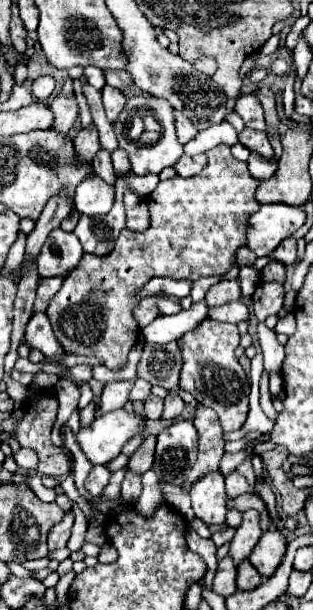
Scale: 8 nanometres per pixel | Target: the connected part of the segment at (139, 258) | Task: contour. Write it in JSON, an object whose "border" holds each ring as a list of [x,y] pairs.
{"border":[[[219,145],[207,151],[209,163],[205,169],[191,179],[167,179],[157,185],[157,189],[147,197],[147,205],[151,211],[151,227],[145,233],[133,233],[123,229],[115,251],[107,255],[107,259],[91,259],[91,255],[83,255],[77,269],[73,269],[55,299],[51,299],[51,307],[47,309],[47,317],[51,319],[55,337],[63,345],[63,349],[71,355],[95,355],[103,359],[109,369],[119,369],[127,363],[127,353],[139,339],[139,325],[133,319],[133,309],[139,305],[135,293],[151,279],[151,277],[171,277],[171,279],[189,279],[197,281],[199,277],[209,277],[215,273],[227,273],[233,267],[235,253],[245,245],[245,233],[249,227],[251,213],[259,211],[259,203],[255,199],[255,191],[261,185],[255,179],[247,163],[237,161],[227,145]]]}

